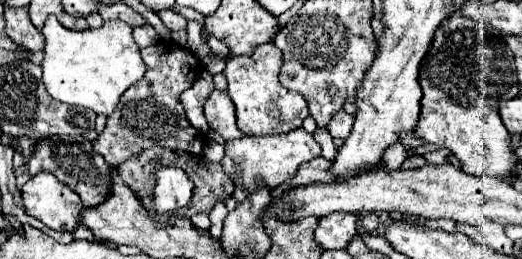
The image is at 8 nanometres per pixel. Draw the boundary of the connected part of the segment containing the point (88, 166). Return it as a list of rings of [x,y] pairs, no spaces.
[[[83,135],[77,137],[47,137],[35,143],[31,157],[27,159],[29,175],[37,175],[39,171],[51,171],[59,181],[79,193],[85,205],[101,203],[109,191],[109,165],[105,159],[93,151],[91,141]]]

